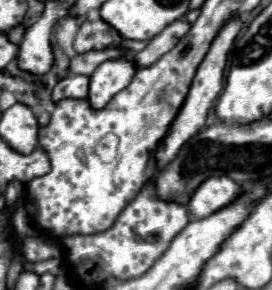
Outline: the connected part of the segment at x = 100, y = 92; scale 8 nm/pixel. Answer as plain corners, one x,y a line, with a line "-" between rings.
122,56
122,60
102,62
90,76
90,102
94,108
104,108
114,94
130,84
136,74
136,64
132,58

